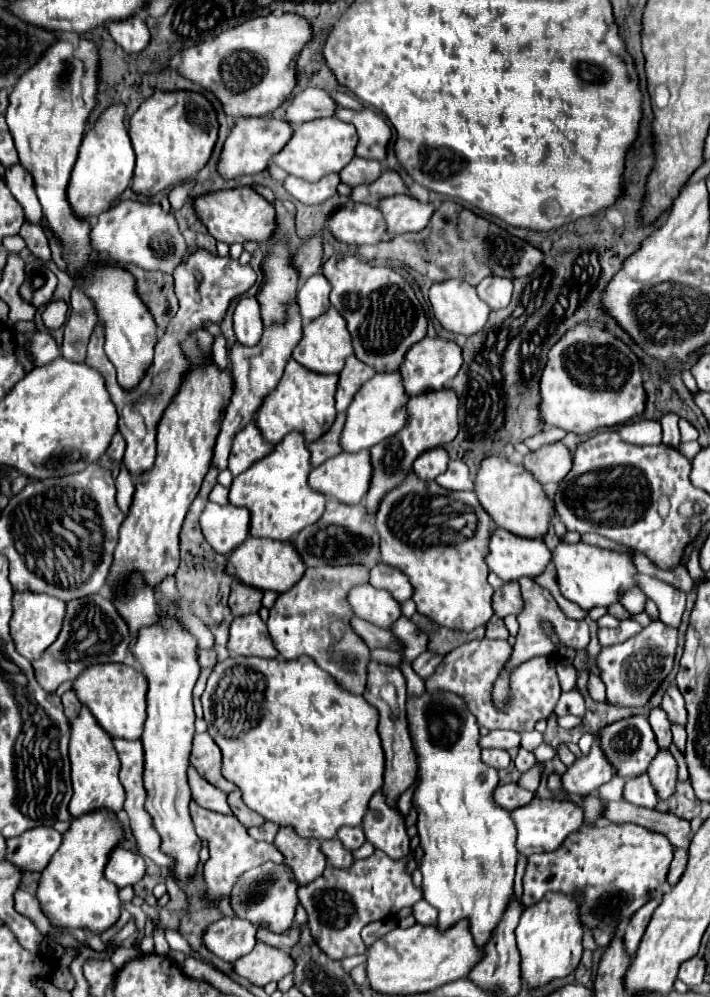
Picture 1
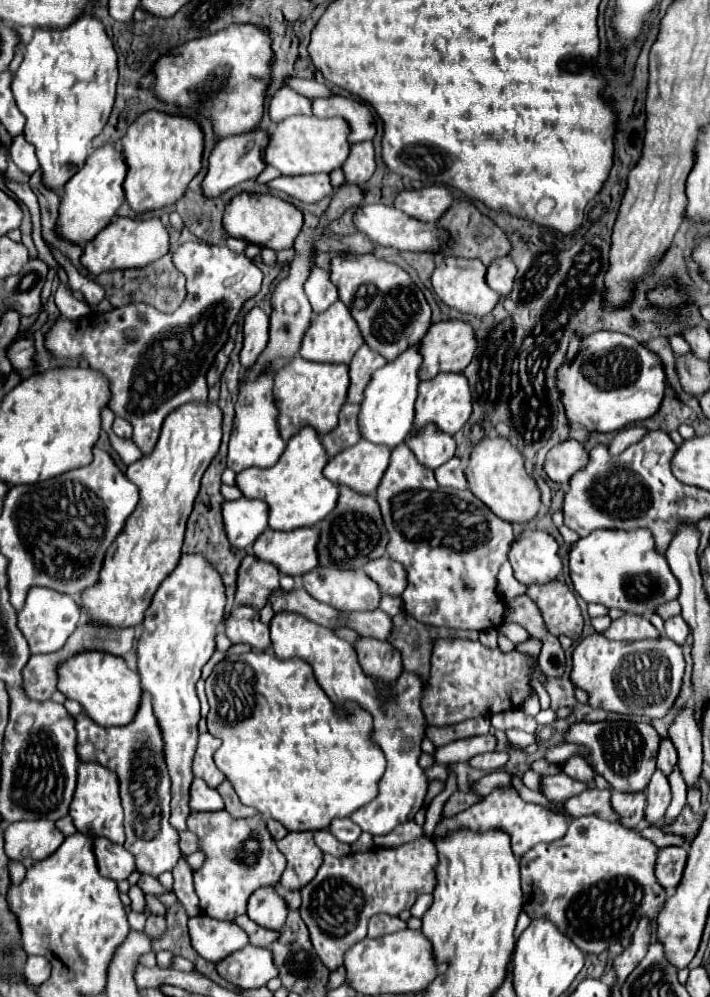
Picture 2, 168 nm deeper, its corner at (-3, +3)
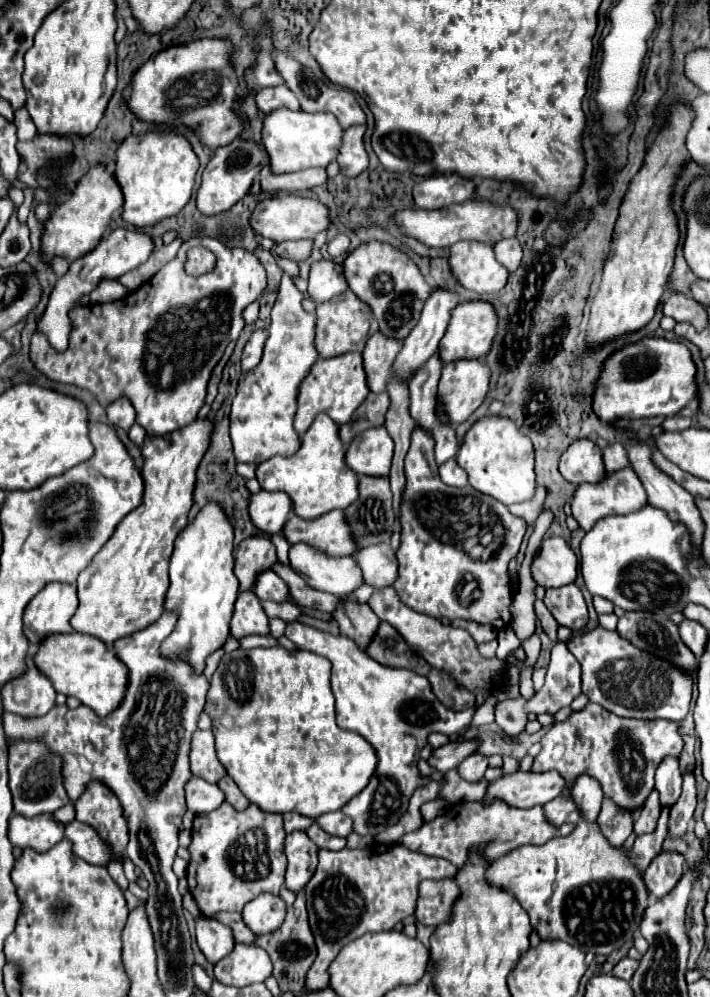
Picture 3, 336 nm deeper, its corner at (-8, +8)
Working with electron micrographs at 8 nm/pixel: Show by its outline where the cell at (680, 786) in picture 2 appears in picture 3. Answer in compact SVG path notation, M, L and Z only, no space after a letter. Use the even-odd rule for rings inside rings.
M670 808L662 810L662 816L658 820L658 826L654 832L650 834L642 834L636 838L634 846L632 846L632 862L644 872L648 862L662 850L662 842L668 836L668 816L670 816Z

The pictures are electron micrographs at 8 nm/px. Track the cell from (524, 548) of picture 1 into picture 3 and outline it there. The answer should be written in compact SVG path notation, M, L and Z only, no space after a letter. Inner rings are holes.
M548 536L532 560L532 578L544 588L560 588L576 580L578 558L572 548L560 536Z

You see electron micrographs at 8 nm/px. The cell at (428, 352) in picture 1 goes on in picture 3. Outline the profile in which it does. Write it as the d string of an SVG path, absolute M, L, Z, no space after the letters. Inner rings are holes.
M478 300L458 304L450 314L446 334L440 340L438 356L442 362L456 362L456 360L464 360L464 358L466 360L484 358L484 354L488 354L488 346L492 344L494 334L496 334L496 314L490 304L478 302Z

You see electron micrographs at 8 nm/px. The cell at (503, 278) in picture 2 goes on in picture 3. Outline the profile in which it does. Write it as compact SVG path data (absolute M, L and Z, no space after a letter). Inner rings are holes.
M508 238L508 240L496 242L494 244L494 252L496 252L496 260L508 272L514 272L522 262L522 248L520 248L520 242L516 238Z

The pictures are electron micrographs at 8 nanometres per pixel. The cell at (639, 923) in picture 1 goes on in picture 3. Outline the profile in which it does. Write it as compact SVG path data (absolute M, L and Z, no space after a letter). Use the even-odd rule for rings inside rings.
M622 958L616 966L614 966L614 970L612 970L612 974L616 976L616 978L622 978L622 980L630 980L632 978L632 974L636 972L636 966L638 966L638 960L632 960L632 958Z

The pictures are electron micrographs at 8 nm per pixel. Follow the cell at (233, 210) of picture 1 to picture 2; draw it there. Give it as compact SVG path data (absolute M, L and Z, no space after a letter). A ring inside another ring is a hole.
M241 193L231 199L223 215L225 231L235 239L247 239L247 243L269 247L273 251L291 249L301 227L303 227L303 213L289 201L283 201L275 195L249 195Z

